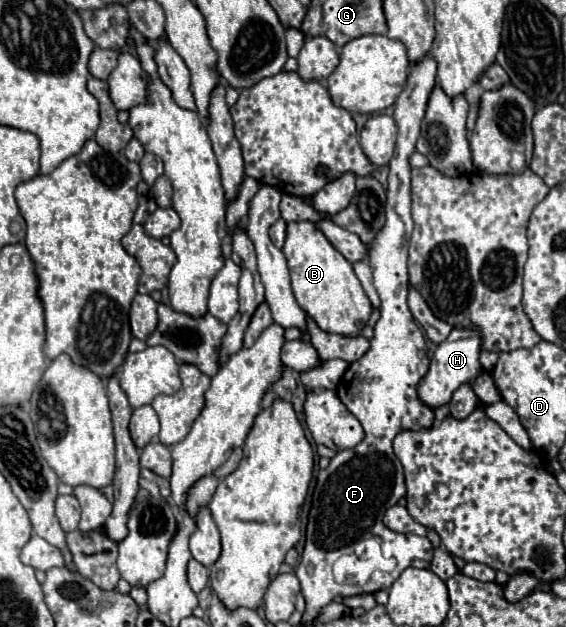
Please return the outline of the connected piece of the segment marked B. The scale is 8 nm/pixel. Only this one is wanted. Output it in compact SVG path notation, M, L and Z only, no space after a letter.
M312 221L288 223L284 255L288 259L288 269L292 277L292 289L298 305L308 317L326 333L336 333L342 337L360 337L362 329L368 325L372 305L364 293L358 277L354 275L352 263L338 253L332 243L314 229Z

